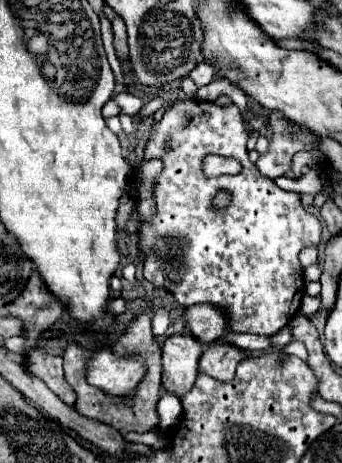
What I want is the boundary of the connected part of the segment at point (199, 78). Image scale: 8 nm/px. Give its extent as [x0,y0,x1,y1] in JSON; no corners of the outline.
[189,62,213,88]

